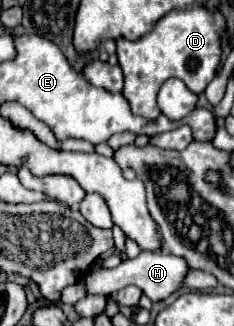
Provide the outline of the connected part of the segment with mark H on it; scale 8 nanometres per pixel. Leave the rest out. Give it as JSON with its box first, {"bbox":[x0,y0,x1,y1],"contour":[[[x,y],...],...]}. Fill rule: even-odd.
{"bbox":[86,251,190,301],"contour":[[[140,251],[140,255],[136,259],[128,259],[114,269],[100,269],[100,267],[92,269],[86,275],[86,285],[88,285],[90,295],[94,295],[94,293],[112,295],[112,293],[124,289],[126,285],[138,285],[152,301],[164,301],[166,297],[170,297],[174,291],[178,291],[182,287],[188,271],[190,271],[190,267],[188,267],[184,257],[176,257],[170,253]]]}

